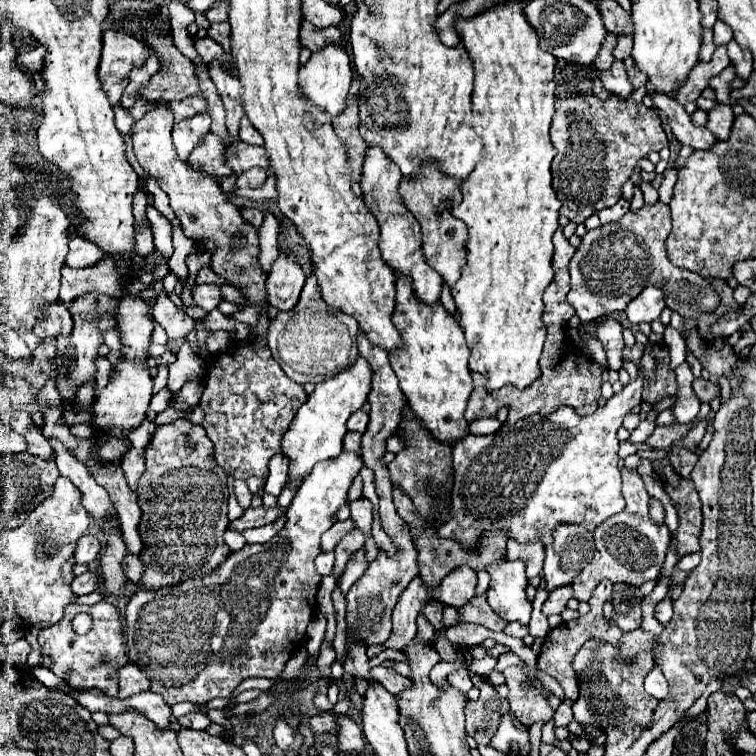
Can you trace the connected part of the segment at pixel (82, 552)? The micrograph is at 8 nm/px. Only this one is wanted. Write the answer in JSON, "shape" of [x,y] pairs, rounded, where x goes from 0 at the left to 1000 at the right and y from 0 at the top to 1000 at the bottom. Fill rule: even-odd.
{"shape":[[[108,708],[103,713],[101,729],[98,729],[98,745],[103,747],[116,747],[119,742],[127,739],[127,734],[132,731],[132,716],[122,708]]]}

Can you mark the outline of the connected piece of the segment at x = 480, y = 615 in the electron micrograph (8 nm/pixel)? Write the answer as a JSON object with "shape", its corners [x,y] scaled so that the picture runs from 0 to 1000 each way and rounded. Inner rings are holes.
{"shape":[[[643,784],[640,787],[630,787],[624,795],[619,795],[611,806],[611,816],[608,821],[622,821],[622,824],[635,824],[651,835],[664,835],[669,829],[669,821],[664,821],[646,800],[643,795]]]}

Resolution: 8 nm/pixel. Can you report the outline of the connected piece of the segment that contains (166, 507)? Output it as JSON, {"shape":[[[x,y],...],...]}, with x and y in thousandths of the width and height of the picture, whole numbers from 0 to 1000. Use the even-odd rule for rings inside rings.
{"shape":[[[230,557],[222,562],[206,565],[201,583],[193,591],[193,623],[183,636],[183,668],[188,673],[185,708],[190,716],[190,729],[185,739],[193,745],[188,774],[193,779],[209,779],[217,774],[233,774],[251,763],[267,763],[288,750],[302,737],[302,724],[294,713],[302,700],[302,649],[299,649],[299,626],[288,620],[283,610],[283,589],[275,583],[270,565],[251,557]],[[246,583],[257,583],[257,594],[249,594]]]}

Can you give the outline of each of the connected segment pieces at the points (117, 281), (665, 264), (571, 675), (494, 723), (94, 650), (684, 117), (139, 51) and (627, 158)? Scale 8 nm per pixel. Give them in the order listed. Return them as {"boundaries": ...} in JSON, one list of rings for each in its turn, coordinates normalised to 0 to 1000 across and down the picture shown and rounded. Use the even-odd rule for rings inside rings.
{"boundaries":[[[[138,340],[130,345],[130,351],[114,356],[95,356],[87,351],[82,353],[82,401],[90,401],[116,385],[130,385],[146,393],[159,393],[164,388],[161,369],[151,356],[151,340]]],[[[870,266],[865,271],[854,269],[844,279],[831,279],[823,290],[775,308],[754,343],[757,385],[751,388],[751,401],[759,406],[770,430],[783,430],[794,419],[825,411],[857,377],[873,380],[881,390],[881,403],[907,422],[944,414],[944,409],[950,409],[952,390],[939,369],[886,348],[881,335],[886,300],[886,276]]],[[[794,769],[791,776],[786,779],[783,790],[780,790],[780,808],[778,808],[775,813],[767,813],[765,819],[759,819],[759,821],[754,821],[754,824],[743,824],[741,829],[730,832],[730,835],[722,840],[725,845],[722,845],[720,853],[717,853],[717,864],[714,864],[714,869],[712,869],[712,882],[714,882],[720,890],[730,893],[730,896],[743,906],[746,919],[749,919],[751,925],[762,925],[762,922],[765,922],[762,890],[757,888],[754,877],[757,877],[757,869],[762,866],[762,861],[770,856],[770,851],[772,851],[775,845],[780,845],[780,843],[788,843],[788,845],[799,845],[799,848],[804,848],[804,851],[810,851],[810,853],[817,853],[817,848],[823,845],[823,832],[817,832],[817,829],[802,824],[802,819],[799,819],[799,813],[796,813],[796,800],[799,800],[799,795],[804,792],[807,784],[810,784],[810,771],[807,771],[807,769]]],[[[620,888],[620,894],[635,913],[635,925],[616,930],[616,967],[622,975],[630,970],[646,967],[651,962],[651,972],[659,964],[659,954],[667,946],[675,946],[675,935],[669,935],[669,925],[661,922],[651,909],[643,909],[636,902],[635,894]]],[[[132,795],[127,800],[106,800],[97,798],[87,803],[85,819],[77,827],[61,829],[50,840],[50,851],[56,856],[53,880],[66,885],[77,896],[87,896],[90,906],[101,911],[122,911],[130,909],[140,914],[143,919],[153,919],[153,885],[169,877],[167,869],[167,851],[164,851],[164,835],[159,821],[159,808],[140,795]],[[101,811],[116,811],[122,813],[122,832],[114,840],[101,840],[93,829],[93,821]]],[[[854,110],[854,120],[862,126],[865,139],[876,144],[878,152],[884,155],[889,176],[894,179],[899,192],[913,192],[915,197],[937,197],[950,187],[942,181],[942,176],[931,165],[918,165],[913,152],[905,147],[905,142],[897,134],[889,134],[876,123],[862,120],[860,110]]],[[[138,38],[135,41],[135,75],[130,102],[148,142],[159,139],[159,128],[177,89],[193,81],[193,60],[169,41]]],[[[807,126],[804,131],[791,128],[749,128],[735,131],[735,149],[728,168],[728,184],[735,194],[735,208],[730,213],[730,247],[743,266],[741,284],[751,287],[759,295],[772,295],[780,284],[815,271],[823,261],[823,245],[836,231],[836,224],[844,210],[854,208],[860,200],[873,200],[884,192],[876,160],[862,142],[841,136],[833,131],[820,131]]]]}

